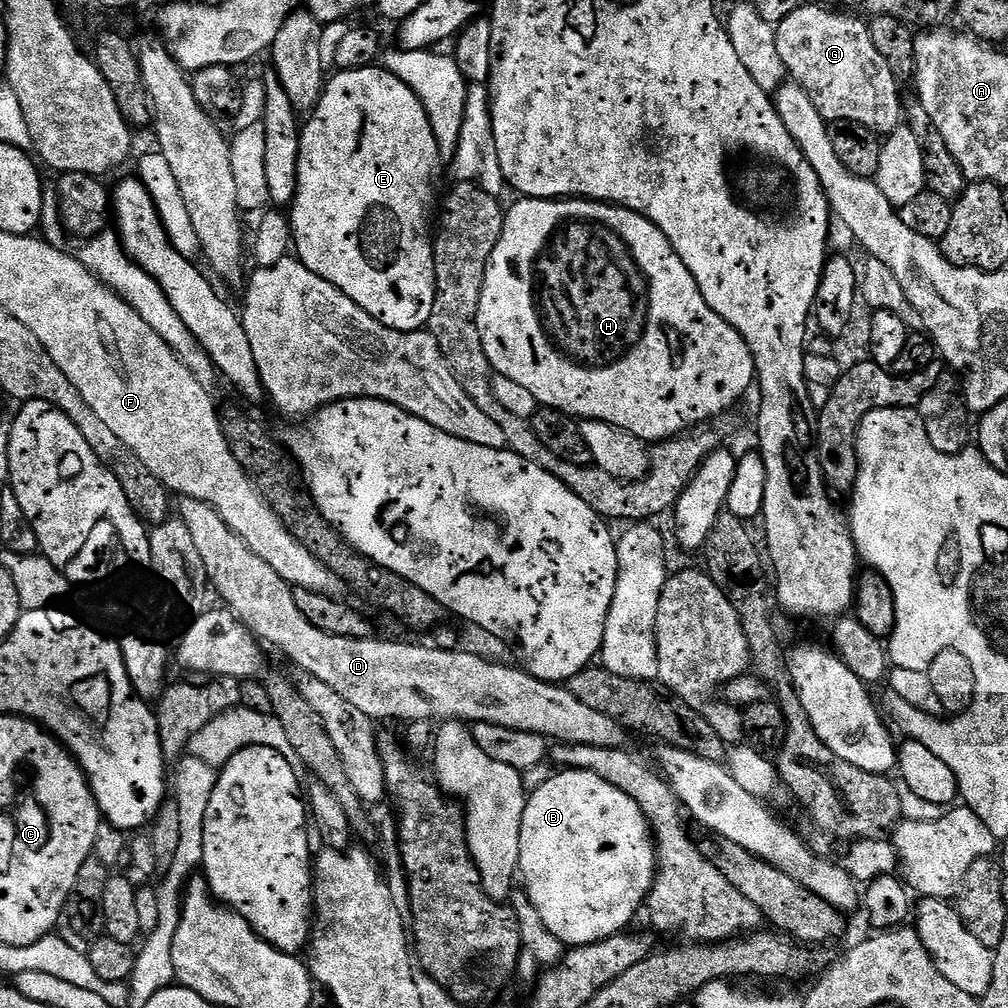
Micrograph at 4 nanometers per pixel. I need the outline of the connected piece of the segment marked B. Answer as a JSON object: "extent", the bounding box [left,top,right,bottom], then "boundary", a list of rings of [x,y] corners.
{"extent":[519,770,658,946],"boundary":[[[560,770],[549,775],[548,781],[542,786],[531,789],[528,805],[522,814],[522,834],[520,835],[520,870],[519,875],[524,876],[523,891],[527,892],[534,910],[542,917],[542,922],[566,946],[579,946],[593,944],[599,940],[605,940],[611,936],[618,936],[629,927],[628,924],[636,916],[636,911],[645,907],[648,892],[656,882],[658,861],[656,859],[656,846],[648,820],[638,806],[638,802],[610,782],[606,778],[600,778],[593,772],[577,772],[575,770]]]}

